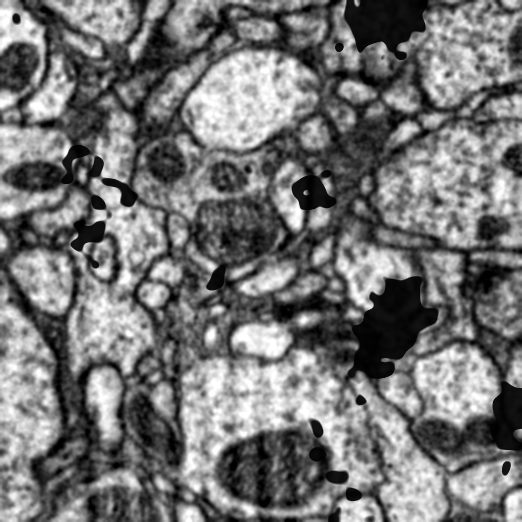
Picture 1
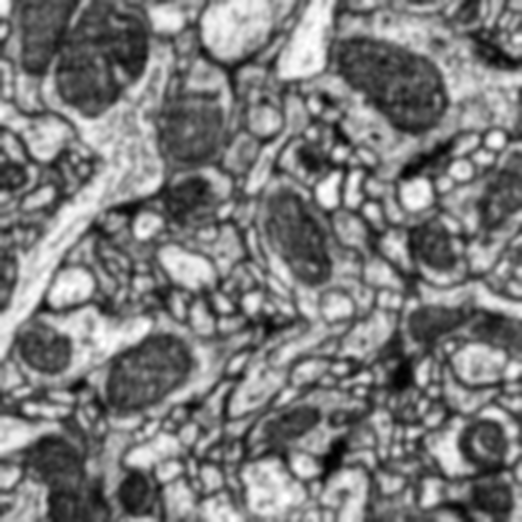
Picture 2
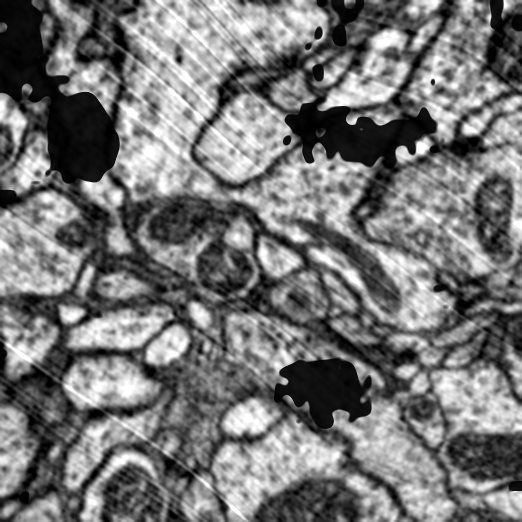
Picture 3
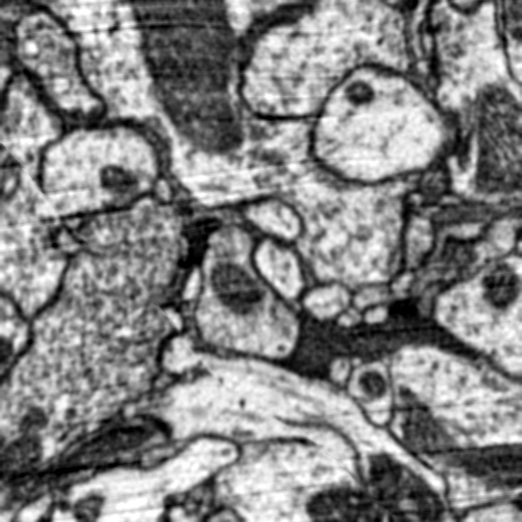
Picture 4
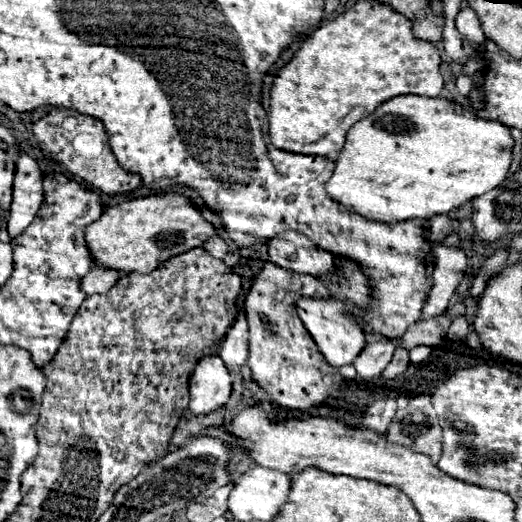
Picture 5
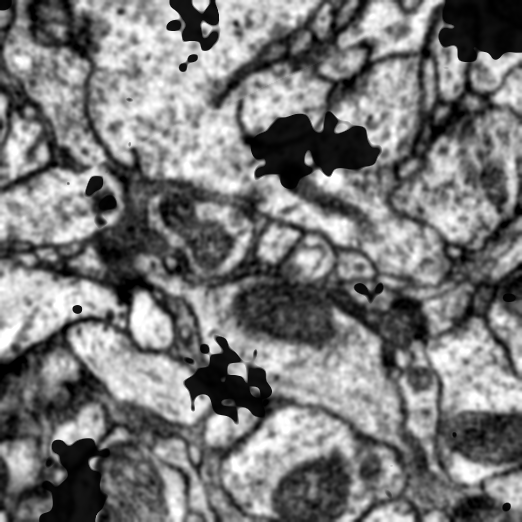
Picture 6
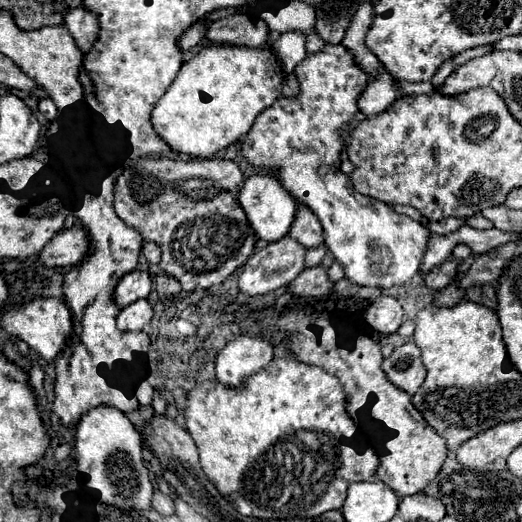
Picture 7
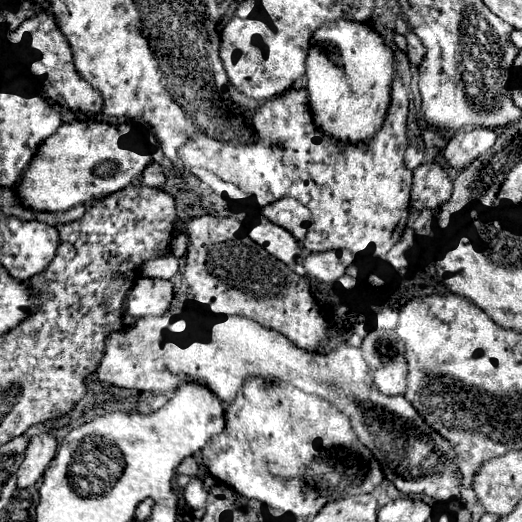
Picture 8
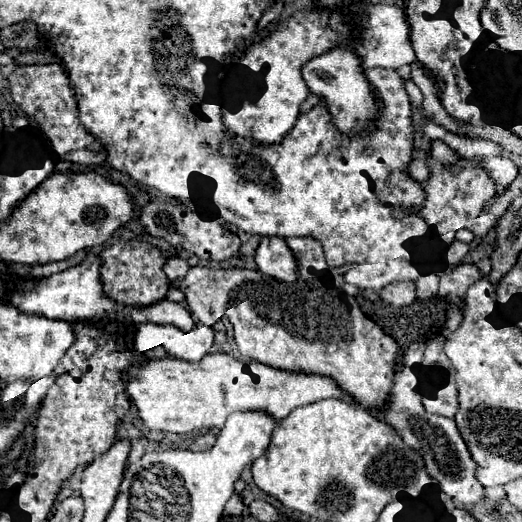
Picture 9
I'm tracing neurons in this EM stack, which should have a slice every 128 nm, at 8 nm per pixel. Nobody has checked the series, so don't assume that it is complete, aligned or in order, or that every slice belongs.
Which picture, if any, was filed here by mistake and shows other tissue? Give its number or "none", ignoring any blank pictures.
2

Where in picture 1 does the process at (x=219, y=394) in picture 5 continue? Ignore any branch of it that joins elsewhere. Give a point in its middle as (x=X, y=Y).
(x=153, y=296)

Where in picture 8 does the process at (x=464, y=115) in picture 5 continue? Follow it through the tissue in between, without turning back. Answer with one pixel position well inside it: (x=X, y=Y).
(x=351, y=73)

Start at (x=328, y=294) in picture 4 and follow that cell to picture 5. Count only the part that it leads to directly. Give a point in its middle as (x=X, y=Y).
(x=374, y=359)

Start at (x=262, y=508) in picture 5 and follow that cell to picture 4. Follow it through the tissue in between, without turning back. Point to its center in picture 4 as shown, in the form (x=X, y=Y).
(x=94, y=519)

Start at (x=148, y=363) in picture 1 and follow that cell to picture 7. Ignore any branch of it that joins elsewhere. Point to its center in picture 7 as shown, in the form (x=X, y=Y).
(x=144, y=395)

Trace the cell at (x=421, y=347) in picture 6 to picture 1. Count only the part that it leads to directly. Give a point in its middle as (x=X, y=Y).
(x=398, y=389)

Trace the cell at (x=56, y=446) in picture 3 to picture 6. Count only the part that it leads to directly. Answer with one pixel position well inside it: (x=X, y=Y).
(x=22, y=462)

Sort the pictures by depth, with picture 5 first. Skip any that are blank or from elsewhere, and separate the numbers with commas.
5, 4, 8, 9, 6, 3, 7, 1

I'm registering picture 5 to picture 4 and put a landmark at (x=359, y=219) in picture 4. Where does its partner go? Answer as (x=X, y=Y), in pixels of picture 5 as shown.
(x=400, y=260)

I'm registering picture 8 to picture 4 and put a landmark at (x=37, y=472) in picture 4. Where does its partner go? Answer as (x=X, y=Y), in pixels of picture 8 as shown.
(x=32, y=435)

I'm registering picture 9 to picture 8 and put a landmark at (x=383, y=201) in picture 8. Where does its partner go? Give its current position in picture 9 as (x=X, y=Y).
(x=401, y=219)

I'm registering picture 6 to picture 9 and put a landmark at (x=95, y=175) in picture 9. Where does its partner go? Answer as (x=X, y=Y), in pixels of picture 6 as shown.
(x=120, y=161)

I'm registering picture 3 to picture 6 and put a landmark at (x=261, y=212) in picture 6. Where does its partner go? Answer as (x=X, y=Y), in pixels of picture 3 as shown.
(x=254, y=237)

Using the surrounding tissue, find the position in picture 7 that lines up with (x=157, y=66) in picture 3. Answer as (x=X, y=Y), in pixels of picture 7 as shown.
(x=118, y=40)

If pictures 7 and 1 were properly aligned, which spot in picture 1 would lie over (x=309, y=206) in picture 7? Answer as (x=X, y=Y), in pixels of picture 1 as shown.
(x=324, y=217)

